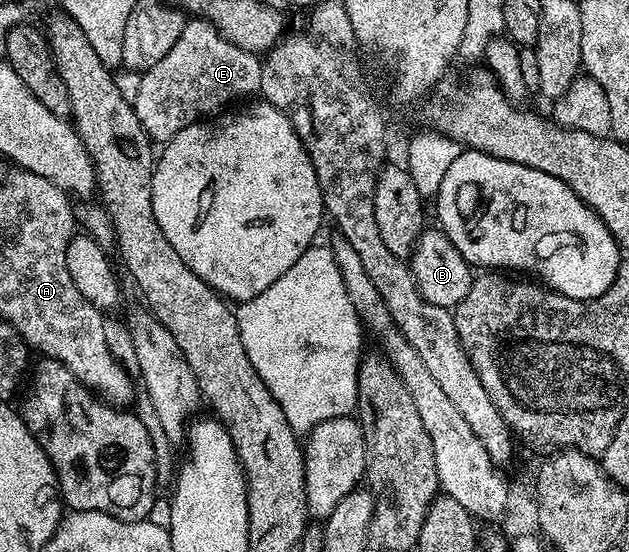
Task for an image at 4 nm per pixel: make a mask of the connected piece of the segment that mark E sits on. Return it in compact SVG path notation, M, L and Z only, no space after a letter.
M191 17L177 45L161 57L148 71L138 76L139 88L133 94L133 106L145 133L152 141L166 141L172 139L181 129L191 123L198 123L216 113L222 112L226 103L234 99L243 99L246 95L255 95L261 85L261 69L263 68L260 56L253 51L246 51L233 45L228 39L216 32L213 24L206 19Z

